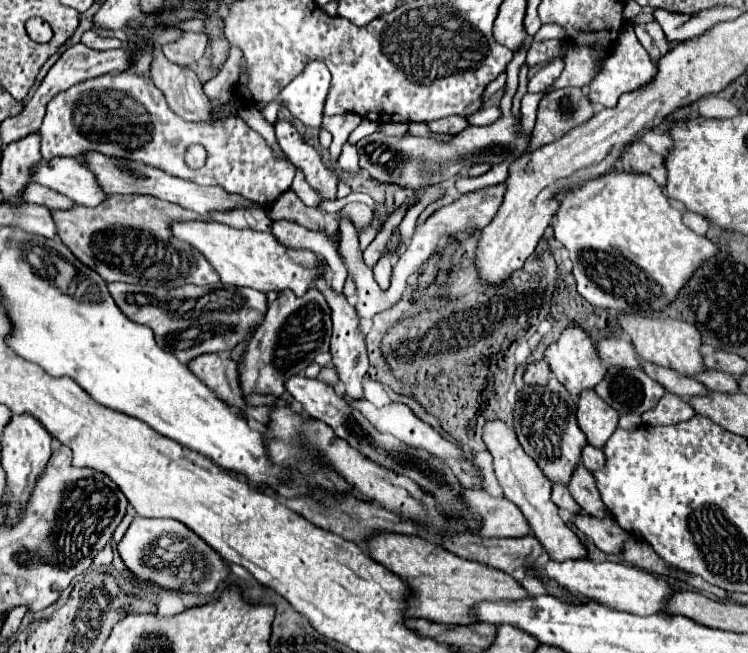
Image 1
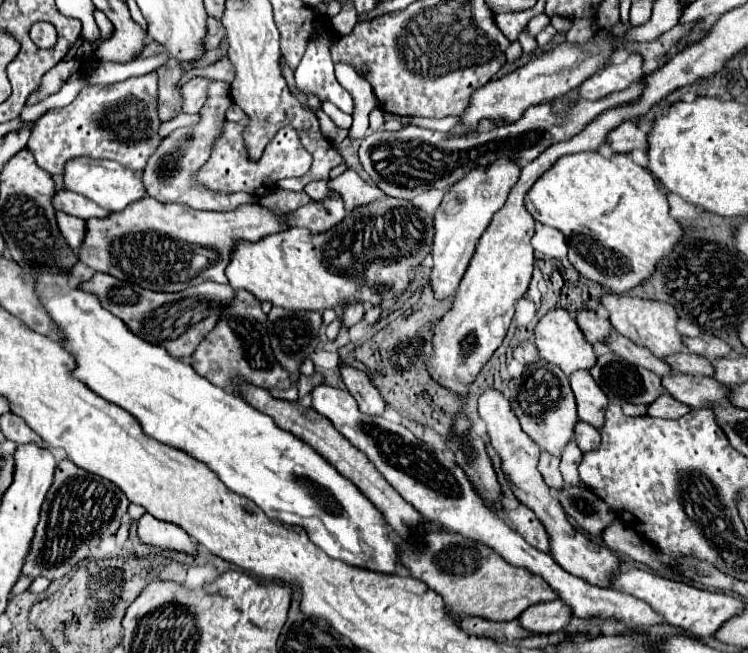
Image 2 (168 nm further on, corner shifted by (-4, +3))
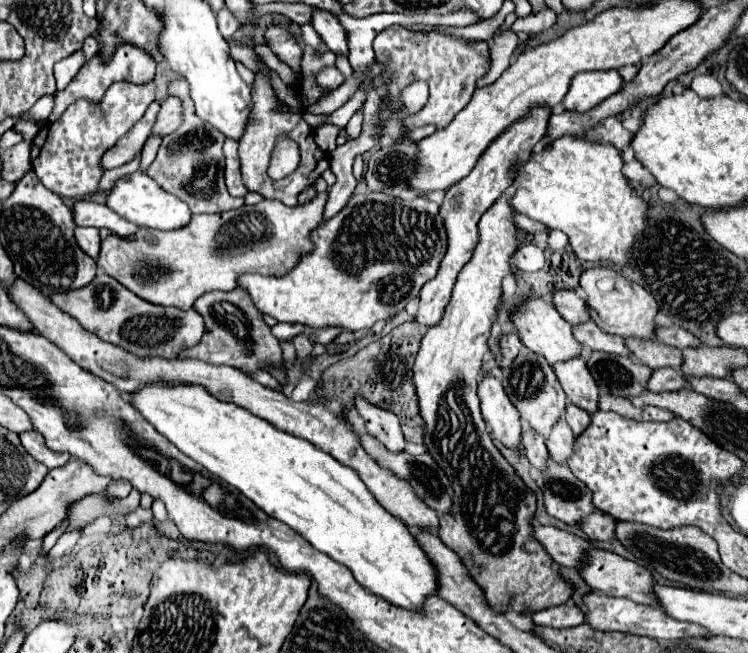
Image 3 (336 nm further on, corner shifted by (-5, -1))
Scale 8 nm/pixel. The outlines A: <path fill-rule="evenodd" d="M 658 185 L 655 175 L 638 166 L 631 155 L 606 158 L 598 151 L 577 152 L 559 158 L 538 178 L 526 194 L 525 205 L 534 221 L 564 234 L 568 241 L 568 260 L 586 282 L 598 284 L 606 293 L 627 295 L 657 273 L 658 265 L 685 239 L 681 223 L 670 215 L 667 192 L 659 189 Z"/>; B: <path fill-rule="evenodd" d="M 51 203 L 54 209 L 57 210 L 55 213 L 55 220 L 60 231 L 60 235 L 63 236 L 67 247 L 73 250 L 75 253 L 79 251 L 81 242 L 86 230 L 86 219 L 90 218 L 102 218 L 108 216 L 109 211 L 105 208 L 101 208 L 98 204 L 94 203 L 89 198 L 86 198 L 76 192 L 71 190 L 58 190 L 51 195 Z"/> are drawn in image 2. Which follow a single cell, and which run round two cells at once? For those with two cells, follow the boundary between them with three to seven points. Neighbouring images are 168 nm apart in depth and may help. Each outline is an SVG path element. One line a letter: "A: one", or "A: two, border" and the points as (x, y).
A: one
B: two, border (57, 211), (59, 209), (67, 214), (82, 217), (85, 220)

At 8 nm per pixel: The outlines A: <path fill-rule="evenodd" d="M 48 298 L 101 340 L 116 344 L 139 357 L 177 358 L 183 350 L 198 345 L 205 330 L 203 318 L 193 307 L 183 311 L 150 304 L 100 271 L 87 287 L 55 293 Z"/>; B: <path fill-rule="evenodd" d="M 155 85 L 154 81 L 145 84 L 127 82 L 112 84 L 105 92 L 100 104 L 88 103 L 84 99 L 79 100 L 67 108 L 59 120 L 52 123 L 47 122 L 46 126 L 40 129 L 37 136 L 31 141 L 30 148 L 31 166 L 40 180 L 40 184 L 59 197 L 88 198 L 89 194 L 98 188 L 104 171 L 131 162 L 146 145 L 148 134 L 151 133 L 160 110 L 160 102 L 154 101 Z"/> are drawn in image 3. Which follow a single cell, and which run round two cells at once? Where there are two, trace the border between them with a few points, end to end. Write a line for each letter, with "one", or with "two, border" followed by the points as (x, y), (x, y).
A: one
B: two, border (153, 100), (140, 118), (100, 157), (99, 165), (104, 170)

